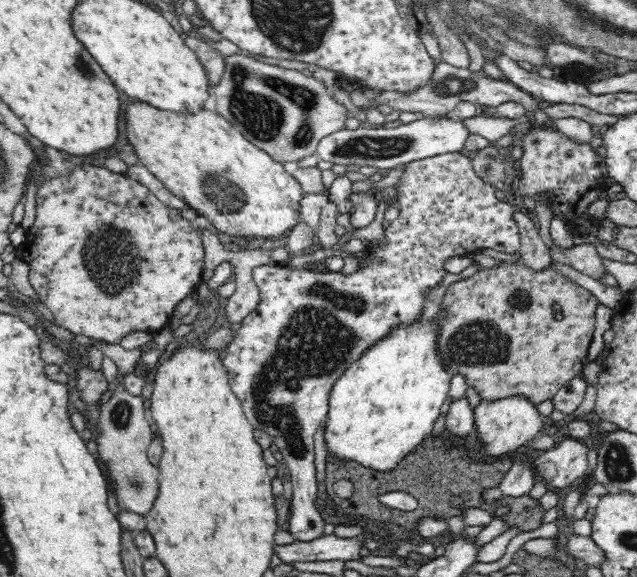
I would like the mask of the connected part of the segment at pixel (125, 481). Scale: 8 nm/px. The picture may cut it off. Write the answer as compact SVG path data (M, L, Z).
M77 335L75 342L82 344L86 348L98 349L105 357L110 358L116 364L116 387L112 390L112 395L101 405L99 415L99 431L95 432L98 453L102 457L110 475L114 477L116 485L116 497L119 507L145 516L154 505L159 495L159 468L151 464L148 460L147 449L150 442L157 436L152 432L151 420L149 419L147 401L142 396L132 395L124 385L124 376L134 371L141 355L145 350L155 348L152 343L142 349L123 349L118 344L110 344L95 340L86 335Z

